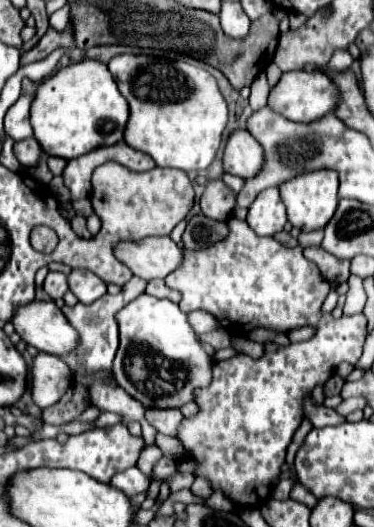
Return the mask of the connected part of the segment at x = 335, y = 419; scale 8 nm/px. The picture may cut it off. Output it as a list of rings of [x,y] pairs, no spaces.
[[[306,397],[306,405],[304,405],[306,417],[312,421],[314,427],[328,427],[328,425],[340,425],[346,419],[342,415],[338,415],[334,409],[328,407],[318,407],[310,401],[310,397]]]

